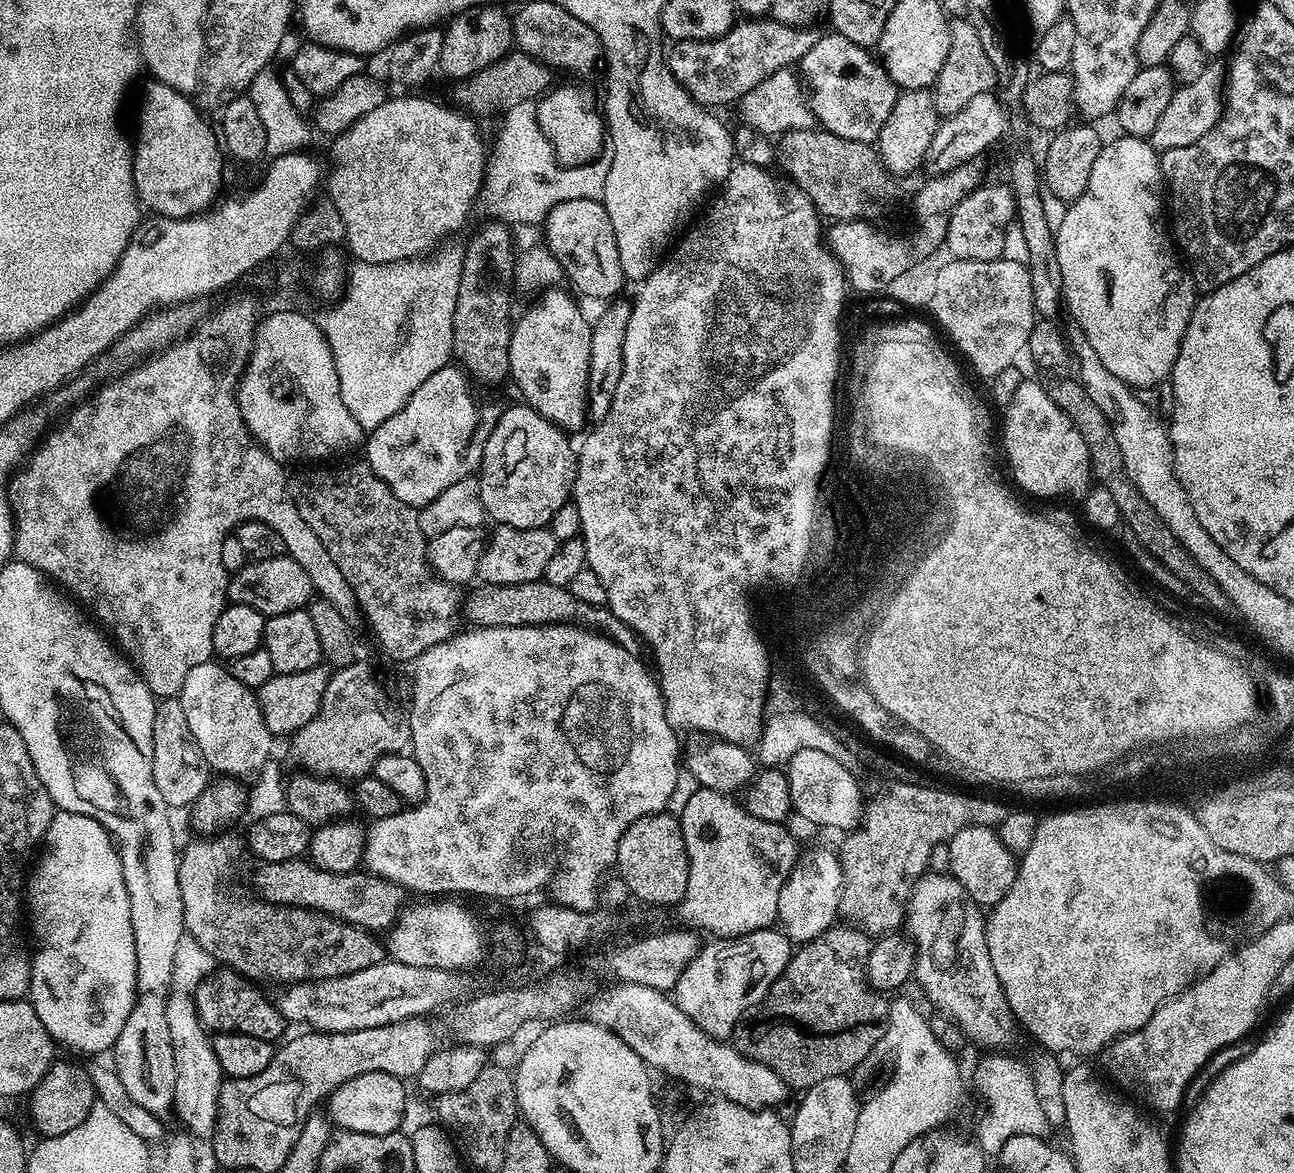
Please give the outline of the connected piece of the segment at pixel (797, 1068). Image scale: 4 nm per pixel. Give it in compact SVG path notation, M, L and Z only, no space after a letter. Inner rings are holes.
M830 927L818 934L818 938L799 945L786 970L782 970L764 999L738 1021L730 1037L731 1043L743 1056L762 1062L762 1066L770 1066L770 1070L774 1070L774 1074L785 1080L792 1090L807 1090L826 1078L852 1074L879 1044L881 1047L888 1034L889 997L876 991L866 975L873 941L867 932L858 928L840 927Z

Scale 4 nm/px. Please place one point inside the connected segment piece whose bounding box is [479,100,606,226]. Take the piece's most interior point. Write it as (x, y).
(523, 180)

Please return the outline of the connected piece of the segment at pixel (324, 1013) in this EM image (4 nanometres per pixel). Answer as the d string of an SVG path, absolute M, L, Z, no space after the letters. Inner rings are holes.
M386 958L380 964L366 966L366 970L354 970L354 974L281 987L280 997L275 997L274 1003L285 1021L292 1023L293 1020L318 1032L366 1030L403 1020L428 1018L431 1012L454 1000L471 997L476 984L470 977L462 972L406 966L406 962Z

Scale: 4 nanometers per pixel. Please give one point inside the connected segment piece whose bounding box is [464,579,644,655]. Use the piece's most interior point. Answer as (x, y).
(540, 602)

